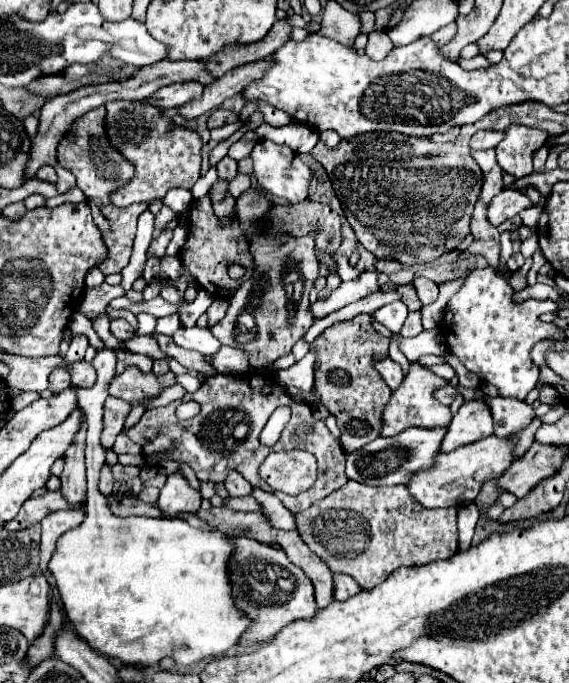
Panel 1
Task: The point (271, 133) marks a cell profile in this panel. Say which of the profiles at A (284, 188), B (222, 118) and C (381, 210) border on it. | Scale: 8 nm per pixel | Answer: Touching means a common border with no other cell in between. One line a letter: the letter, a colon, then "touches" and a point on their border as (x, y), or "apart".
A: touches (279, 143)
B: apart
C: touches (313, 146)

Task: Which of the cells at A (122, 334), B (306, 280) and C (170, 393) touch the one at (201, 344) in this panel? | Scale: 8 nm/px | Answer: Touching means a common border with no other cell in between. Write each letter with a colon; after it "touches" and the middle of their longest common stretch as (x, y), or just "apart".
A: apart
B: touches (216, 337)
C: apart

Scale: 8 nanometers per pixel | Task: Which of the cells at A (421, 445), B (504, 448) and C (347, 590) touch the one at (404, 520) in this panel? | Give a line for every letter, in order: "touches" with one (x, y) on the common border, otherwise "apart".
A: touches (376, 486)
B: touches (426, 506)
C: touches (351, 577)

